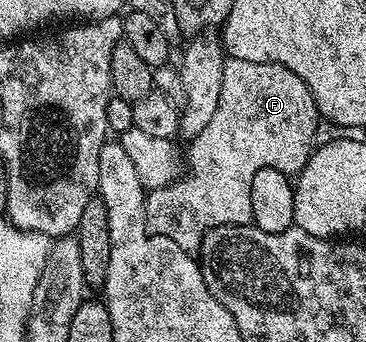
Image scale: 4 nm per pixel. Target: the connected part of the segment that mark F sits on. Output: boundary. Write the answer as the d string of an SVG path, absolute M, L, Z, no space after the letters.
M229 57L225 64L223 83L220 88L220 99L219 103L216 104L215 113L208 120L207 127L200 132L198 137L191 139L189 143L188 164L191 168L190 172L186 176L184 174L182 177L175 179L172 185L166 185L162 189L154 189L147 193L145 208L147 229L151 233L167 236L169 239L176 241L180 248L184 248L190 253L195 253L201 249L202 238L210 229L218 226L249 225L253 221L251 216L251 192L252 179L256 176L256 172L264 167L272 167L276 171L284 172L288 176L297 175L306 166L308 159L313 154L317 143L316 134L319 123L318 105L312 96L311 90L304 84L304 80L296 76L291 69L284 68L283 65L276 64L275 62L240 60L239 58Z

